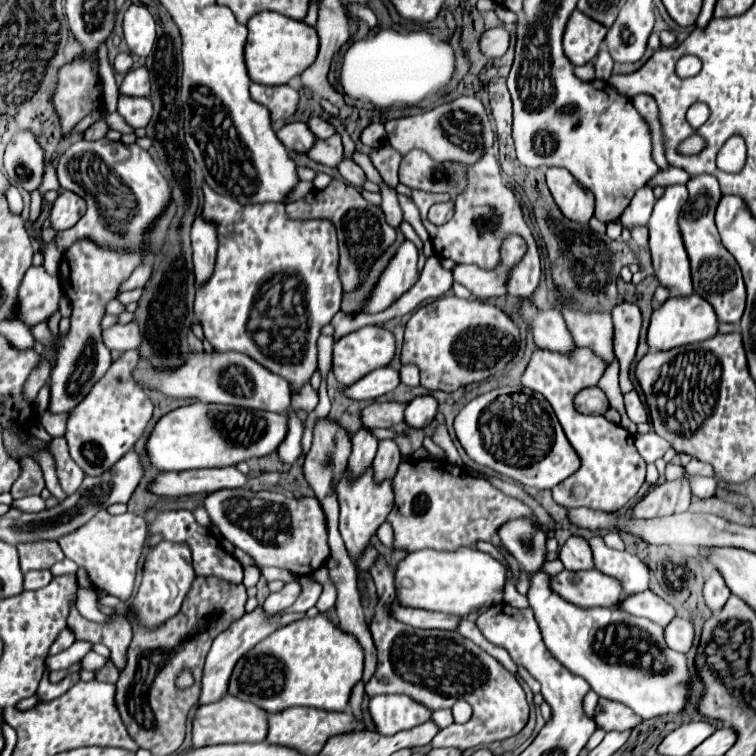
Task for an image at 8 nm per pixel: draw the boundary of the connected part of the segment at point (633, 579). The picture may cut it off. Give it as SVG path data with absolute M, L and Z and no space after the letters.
M592 536L590 548L594 552L594 566L600 572L618 578L622 582L624 594L632 596L650 588L650 568L638 556L608 548L602 536Z

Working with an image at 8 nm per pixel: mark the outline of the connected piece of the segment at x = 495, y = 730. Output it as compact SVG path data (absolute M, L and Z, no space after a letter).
M376 616L370 632L378 648L378 668L370 684L366 684L368 696L408 694L432 708L446 708L456 704L458 694L458 700L466 700L472 706L472 720L440 730L430 742L432 748L454 746L466 750L504 740L526 726L530 706L520 682L472 640L454 630L420 630L386 616Z

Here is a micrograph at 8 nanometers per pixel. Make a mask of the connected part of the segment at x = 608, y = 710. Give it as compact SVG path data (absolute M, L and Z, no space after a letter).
M600 698L596 714L594 714L594 722L602 728L602 730L632 730L636 728L642 718L636 716L628 706L614 702L614 700L606 700Z

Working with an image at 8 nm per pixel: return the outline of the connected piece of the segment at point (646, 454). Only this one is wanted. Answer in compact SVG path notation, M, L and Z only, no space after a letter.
M648 432L648 434L636 434L636 448L638 454L650 464L662 458L670 448L670 444L664 438L656 436L656 432Z

